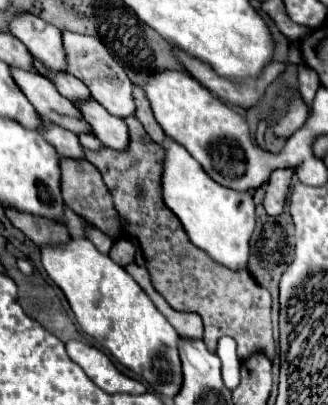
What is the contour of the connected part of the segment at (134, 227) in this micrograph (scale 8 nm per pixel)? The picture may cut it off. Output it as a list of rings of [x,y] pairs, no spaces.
[[[126,118],[126,122],[132,134],[130,150],[86,150],[86,160],[100,170],[118,214],[126,220],[126,234],[130,234],[130,240],[136,246],[136,264],[150,272],[152,286],[174,310],[200,314],[204,320],[204,344],[210,352],[216,350],[220,336],[232,336],[238,344],[238,358],[242,362],[254,354],[262,354],[272,360],[276,356],[276,348],[270,320],[270,292],[258,286],[250,272],[230,272],[224,266],[218,266],[218,262],[188,240],[180,220],[162,200],[164,148],[146,134],[136,118]]]

